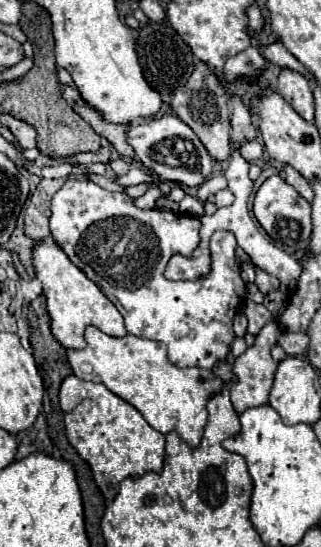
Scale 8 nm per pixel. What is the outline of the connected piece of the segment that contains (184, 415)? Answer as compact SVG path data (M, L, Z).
M92 325L84 331L84 339L84 349L66 349L68 363L72 365L76 377L104 383L114 395L134 405L142 417L160 433L178 431L190 447L200 443L204 425L208 423L206 401L222 387L222 381L216 379L212 371L200 367L180 369L172 365L166 357L166 345L152 339L136 335L110 337Z

